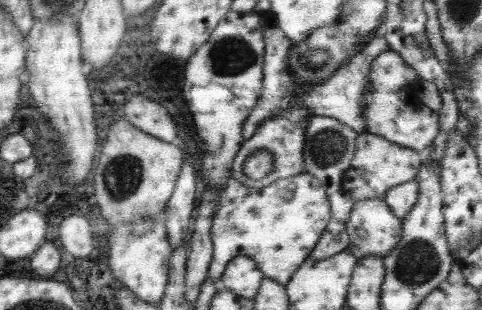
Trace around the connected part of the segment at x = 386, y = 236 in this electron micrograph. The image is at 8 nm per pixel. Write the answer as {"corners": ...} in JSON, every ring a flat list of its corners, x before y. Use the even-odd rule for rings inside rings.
{"corners":[[382,198,355,200,345,228,346,235,349,236,347,250,358,260,366,256,384,257,392,252,392,249,400,241,400,236,403,233,403,221,392,213]]}

